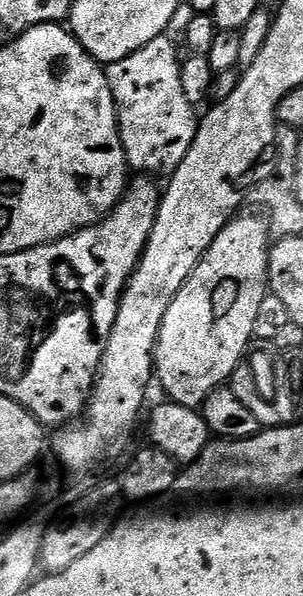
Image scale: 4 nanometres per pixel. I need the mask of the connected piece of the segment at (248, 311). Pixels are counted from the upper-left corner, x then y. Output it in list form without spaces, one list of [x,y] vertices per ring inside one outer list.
[[[238,215],[229,221],[223,227],[223,231],[219,231],[219,235],[215,239],[215,243],[211,243],[211,247],[207,247],[207,251],[203,255],[203,259],[195,267],[195,271],[187,279],[187,283],[179,291],[179,295],[175,295],[175,299],[171,303],[171,307],[167,307],[167,315],[163,315],[163,323],[161,330],[157,336],[157,348],[155,350],[155,381],[165,388],[165,397],[168,400],[186,405],[192,409],[204,406],[206,397],[213,393],[214,390],[222,388],[232,377],[237,366],[246,360],[247,354],[250,352],[251,346],[249,341],[254,340],[255,319],[258,318],[259,307],[262,306],[263,299],[270,292],[269,288],[269,251],[271,248],[271,229],[268,224],[265,225],[257,217],[244,217]]]

